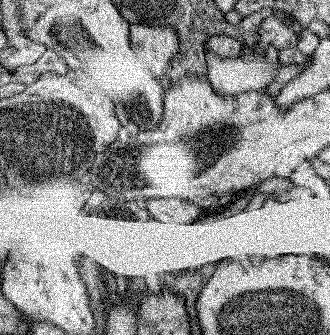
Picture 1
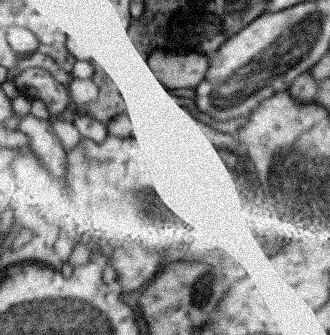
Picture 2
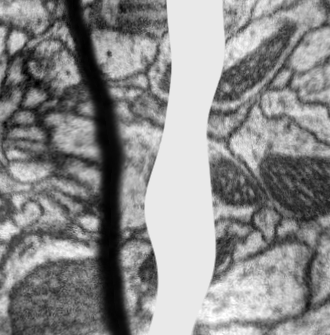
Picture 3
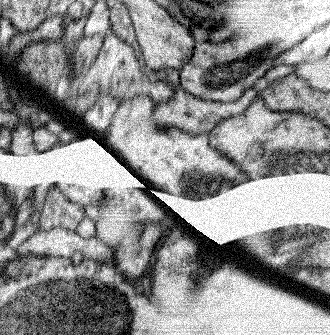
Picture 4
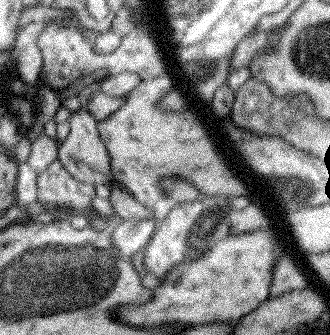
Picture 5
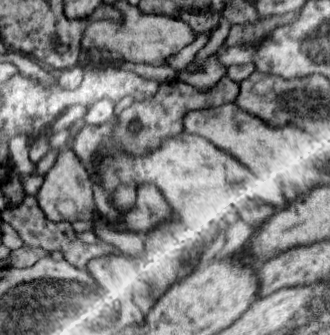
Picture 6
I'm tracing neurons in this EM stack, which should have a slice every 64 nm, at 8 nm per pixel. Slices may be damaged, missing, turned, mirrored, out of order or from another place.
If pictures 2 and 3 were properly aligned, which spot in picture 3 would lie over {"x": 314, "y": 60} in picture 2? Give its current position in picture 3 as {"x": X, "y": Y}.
{"x": 281, "y": 70}

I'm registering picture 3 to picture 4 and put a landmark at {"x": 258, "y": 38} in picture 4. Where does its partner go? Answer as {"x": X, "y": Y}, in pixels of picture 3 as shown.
{"x": 265, "y": 38}

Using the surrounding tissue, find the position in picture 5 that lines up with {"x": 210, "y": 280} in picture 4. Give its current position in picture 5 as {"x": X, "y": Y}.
{"x": 198, "y": 271}

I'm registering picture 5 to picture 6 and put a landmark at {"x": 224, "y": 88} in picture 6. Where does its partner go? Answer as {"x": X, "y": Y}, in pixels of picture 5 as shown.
{"x": 219, "y": 97}

